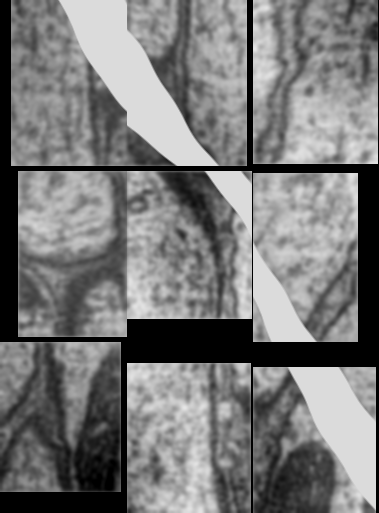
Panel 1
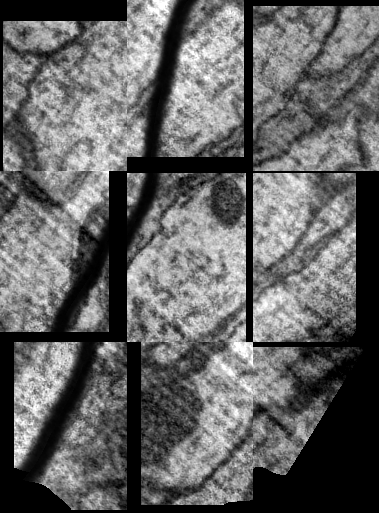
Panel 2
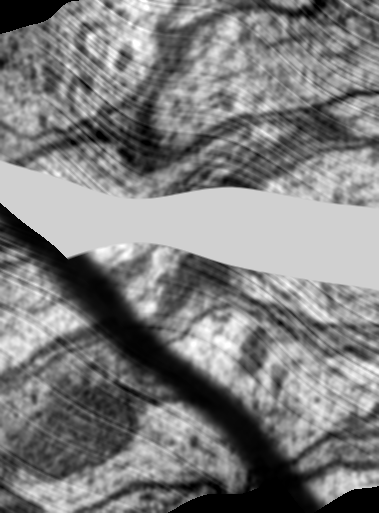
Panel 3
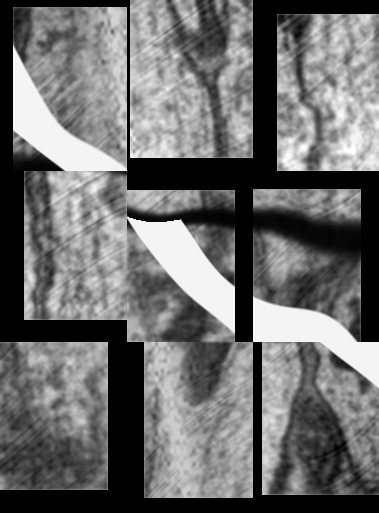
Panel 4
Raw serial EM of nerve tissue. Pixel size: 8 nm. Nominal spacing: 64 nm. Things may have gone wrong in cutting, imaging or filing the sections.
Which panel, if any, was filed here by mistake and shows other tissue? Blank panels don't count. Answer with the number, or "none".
none

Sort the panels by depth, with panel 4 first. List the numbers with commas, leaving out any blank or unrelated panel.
4, 2, 3, 1

